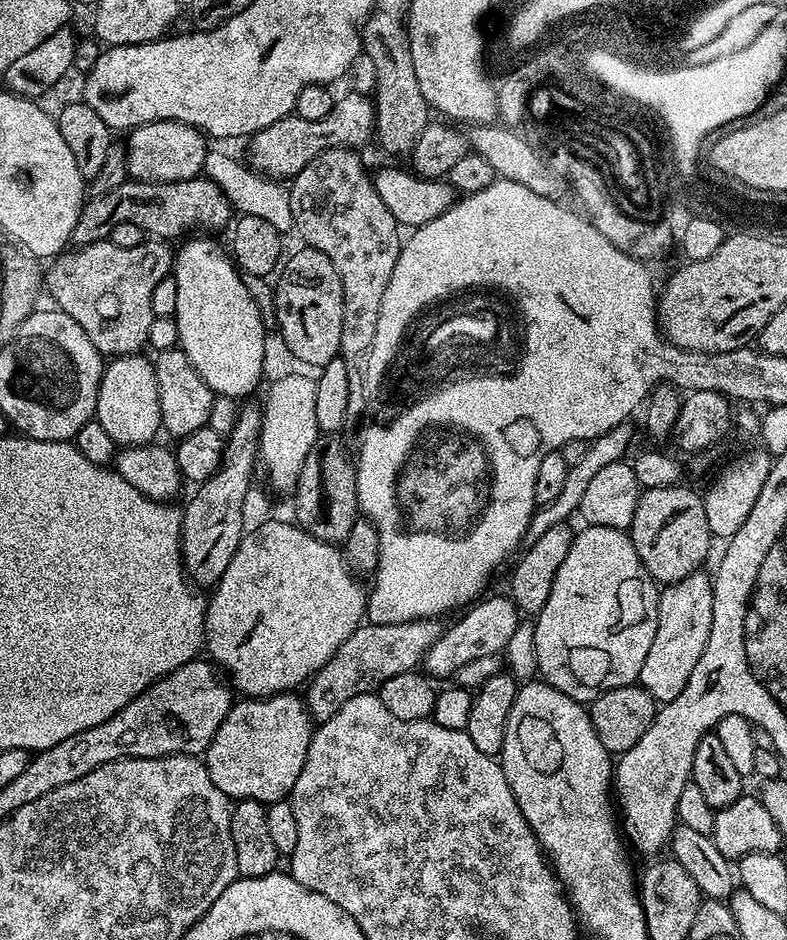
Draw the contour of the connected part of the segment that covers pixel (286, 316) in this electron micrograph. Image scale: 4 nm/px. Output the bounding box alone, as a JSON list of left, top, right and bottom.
[274,246,344,370]

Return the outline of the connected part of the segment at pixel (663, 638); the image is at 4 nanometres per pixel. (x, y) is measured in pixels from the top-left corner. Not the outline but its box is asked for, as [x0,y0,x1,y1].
[638,570,714,704]

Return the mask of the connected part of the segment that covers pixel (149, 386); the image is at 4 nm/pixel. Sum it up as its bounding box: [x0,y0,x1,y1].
[94,354,162,448]

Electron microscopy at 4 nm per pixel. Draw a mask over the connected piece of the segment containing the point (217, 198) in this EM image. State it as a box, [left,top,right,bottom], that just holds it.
[71,178,233,246]

